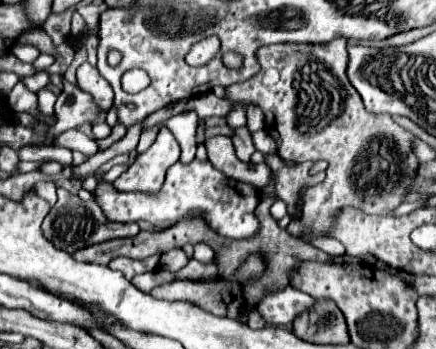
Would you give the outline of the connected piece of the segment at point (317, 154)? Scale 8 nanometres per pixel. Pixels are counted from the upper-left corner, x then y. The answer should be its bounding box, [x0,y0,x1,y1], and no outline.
[226,38,420,240]

